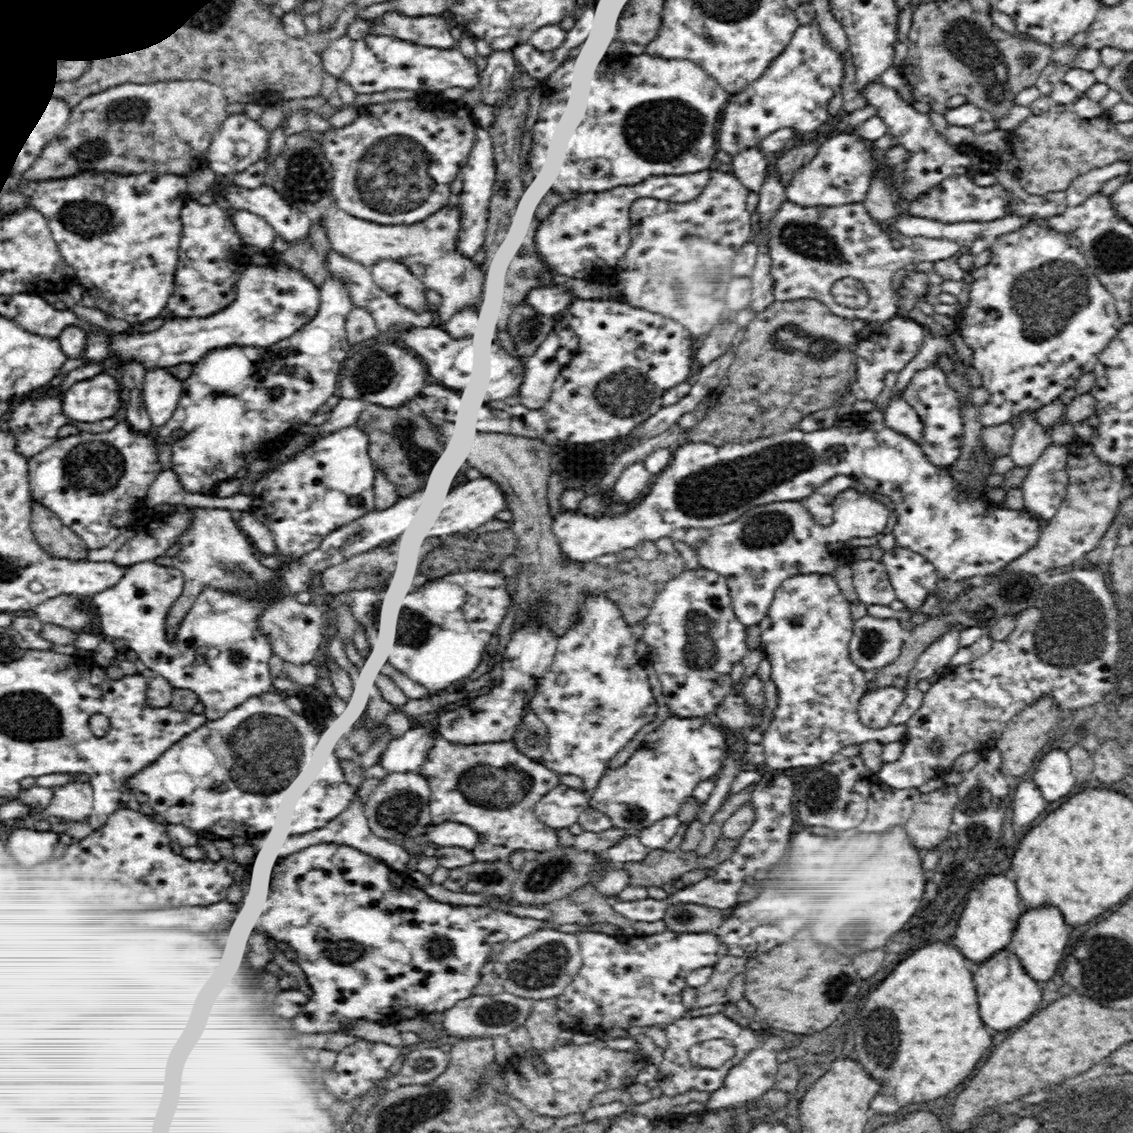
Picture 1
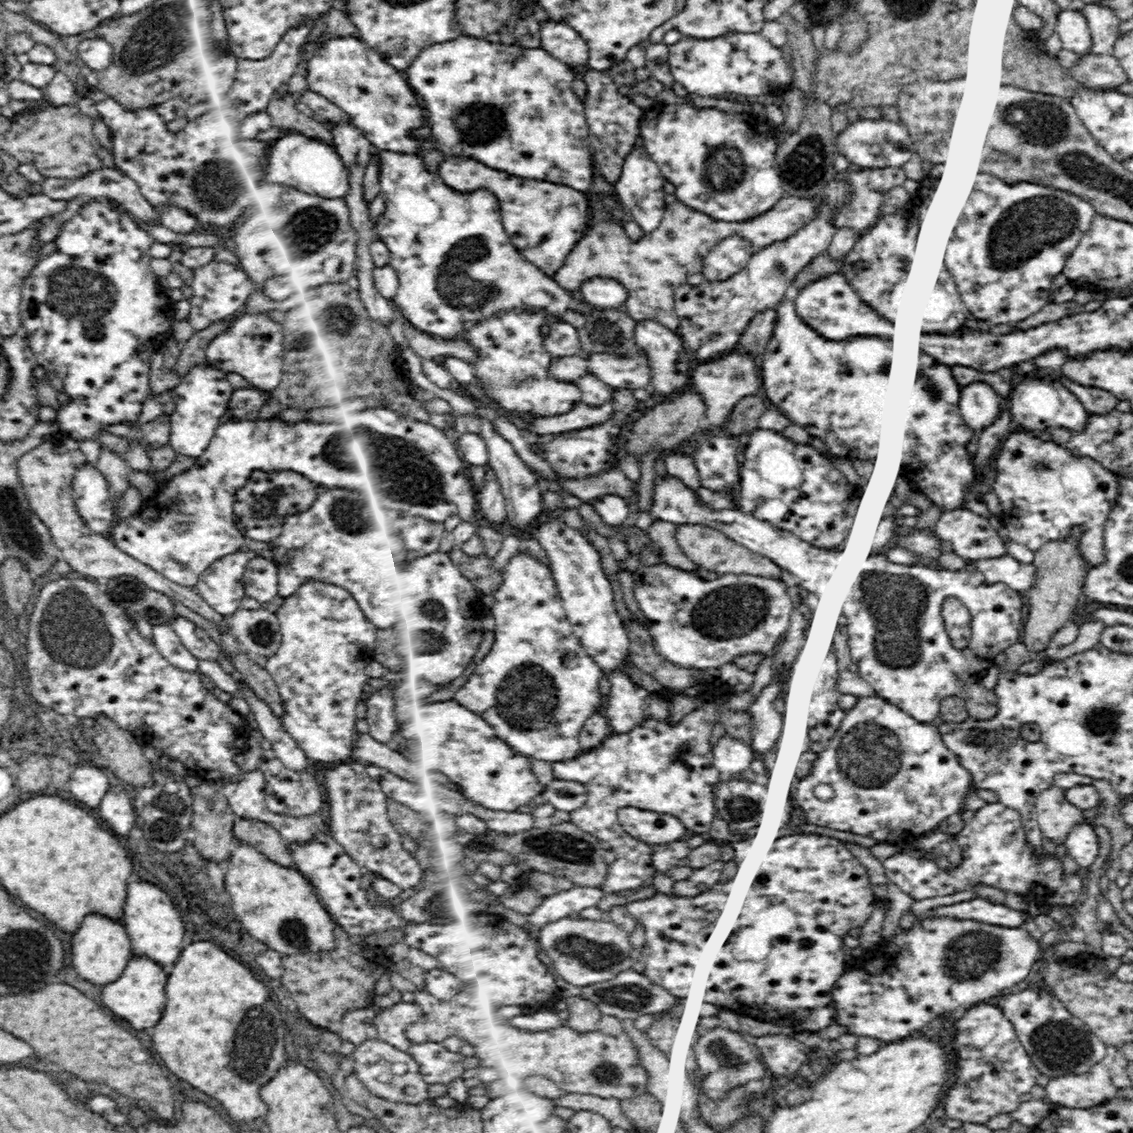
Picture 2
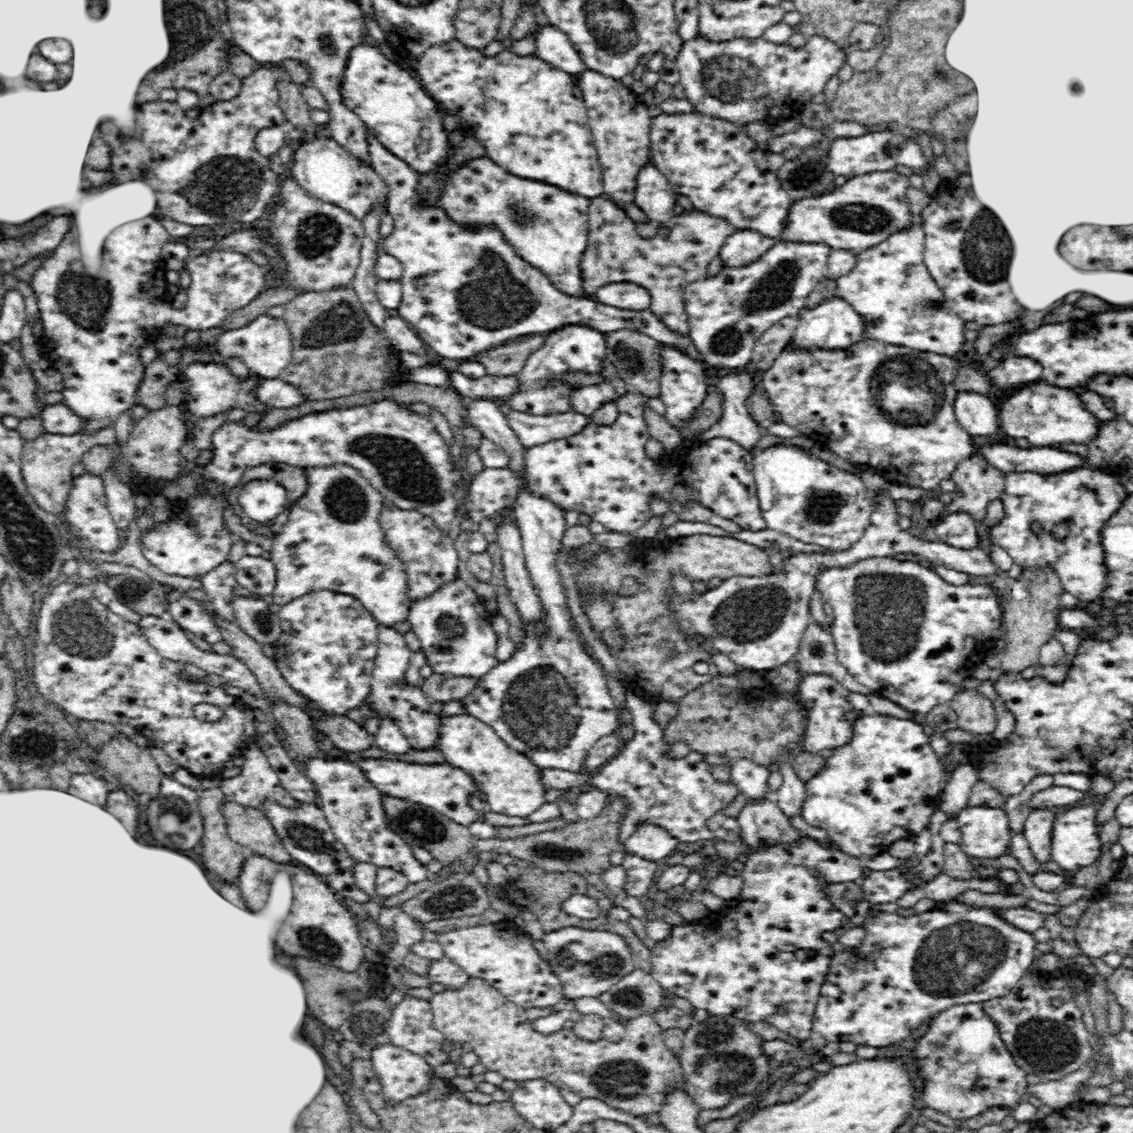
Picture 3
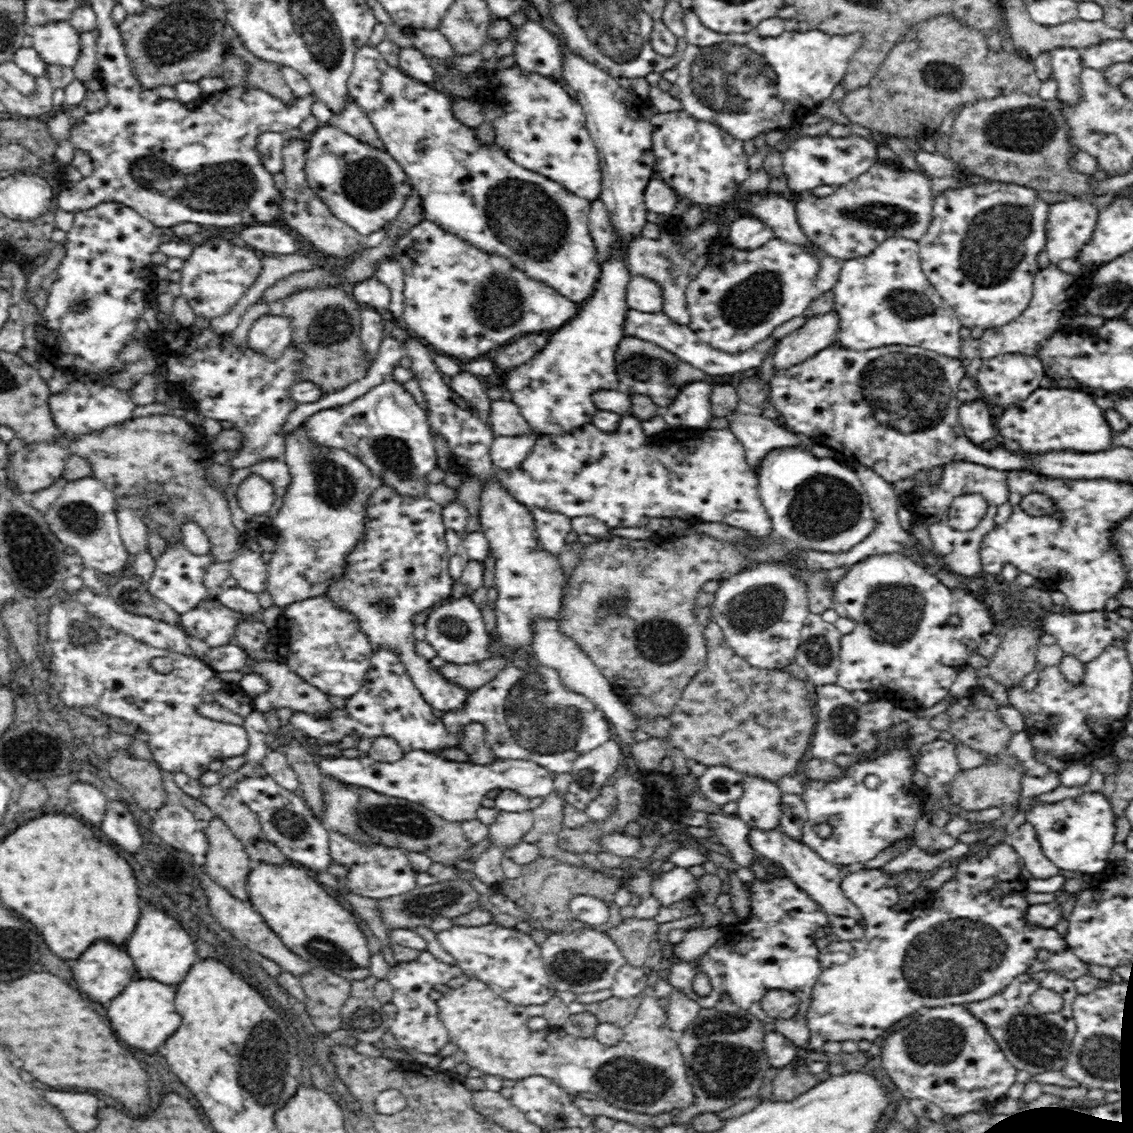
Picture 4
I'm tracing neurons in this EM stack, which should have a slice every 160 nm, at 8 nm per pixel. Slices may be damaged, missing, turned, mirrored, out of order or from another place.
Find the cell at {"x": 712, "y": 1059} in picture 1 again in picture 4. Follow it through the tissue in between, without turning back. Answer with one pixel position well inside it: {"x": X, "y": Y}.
{"x": 646, "y": 1074}

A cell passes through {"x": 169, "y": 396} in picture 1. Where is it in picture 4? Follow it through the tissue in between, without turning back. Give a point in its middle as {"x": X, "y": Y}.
{"x": 976, "y": 418}

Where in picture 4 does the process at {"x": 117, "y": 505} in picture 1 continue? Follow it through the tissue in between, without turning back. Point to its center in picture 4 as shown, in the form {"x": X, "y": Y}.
{"x": 1074, "y": 554}

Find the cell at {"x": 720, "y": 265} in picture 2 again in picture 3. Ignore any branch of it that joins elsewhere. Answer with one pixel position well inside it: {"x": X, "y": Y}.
{"x": 743, "y": 248}

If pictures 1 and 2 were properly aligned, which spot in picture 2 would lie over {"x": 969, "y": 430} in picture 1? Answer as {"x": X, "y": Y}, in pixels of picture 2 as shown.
{"x": 167, "y": 430}

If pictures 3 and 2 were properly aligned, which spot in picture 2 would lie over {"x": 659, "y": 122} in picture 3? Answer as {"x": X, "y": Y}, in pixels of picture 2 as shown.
{"x": 652, "y": 116}

